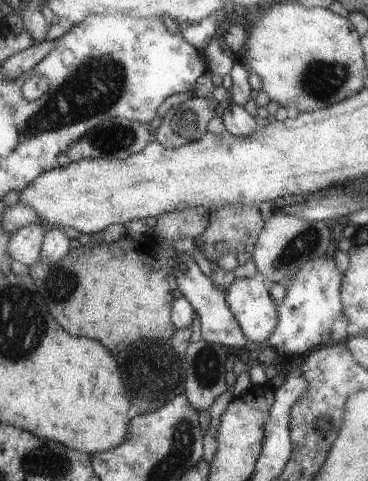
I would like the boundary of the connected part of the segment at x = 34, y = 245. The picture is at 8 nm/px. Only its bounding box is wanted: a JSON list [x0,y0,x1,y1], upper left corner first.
[6,223,46,266]

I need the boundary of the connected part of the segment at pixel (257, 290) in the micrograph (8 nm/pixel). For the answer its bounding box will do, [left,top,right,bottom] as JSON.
[224,278,277,345]

